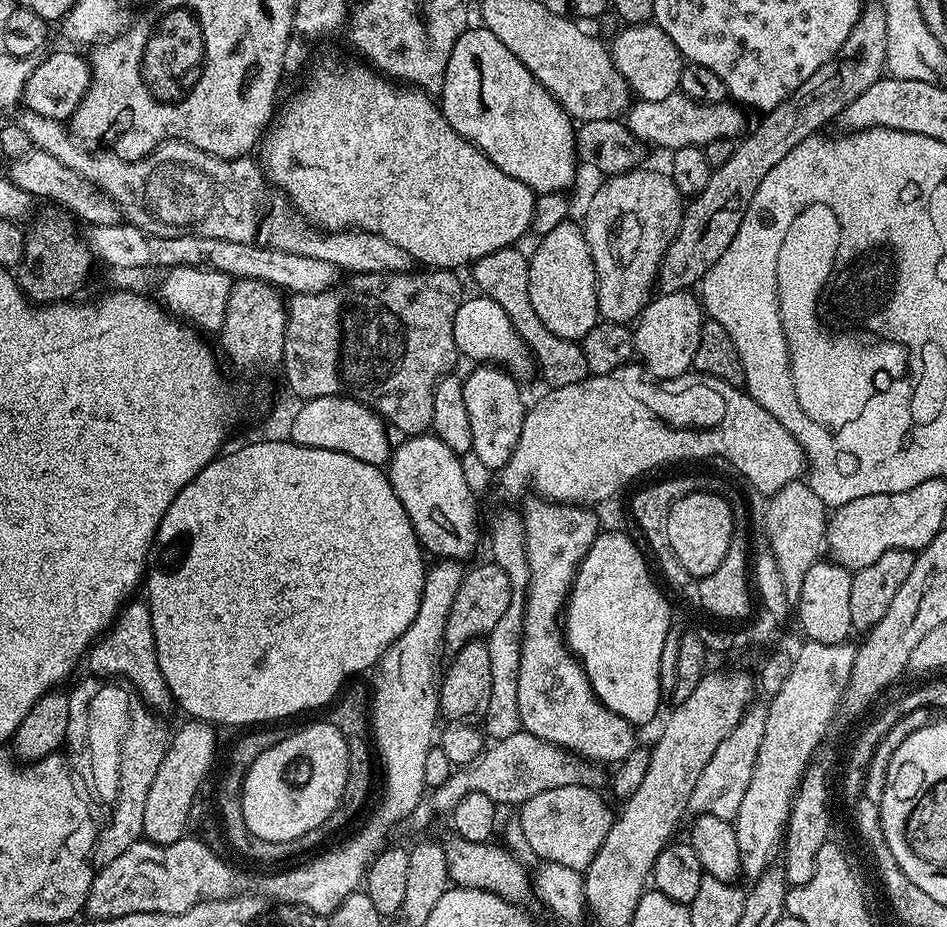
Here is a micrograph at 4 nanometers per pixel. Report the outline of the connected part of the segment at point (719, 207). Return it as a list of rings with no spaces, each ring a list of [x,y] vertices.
[[[876,2],[869,8],[867,5],[850,32],[850,38],[846,38],[835,58],[806,78],[806,82],[802,82],[792,96],[767,113],[761,119],[764,121],[736,144],[730,159],[712,170],[706,190],[687,201],[678,234],[670,242],[660,269],[656,271],[655,287],[661,293],[686,292],[695,289],[703,281],[714,262],[726,254],[726,246],[734,242],[734,234],[738,234],[738,226],[742,226],[750,198],[754,198],[758,186],[762,186],[762,178],[766,178],[766,174],[770,174],[770,170],[774,170],[774,166],[778,166],[778,162],[782,162],[782,158],[786,158],[786,154],[790,154],[798,142],[827,129],[824,127],[831,120],[833,123],[840,112],[846,110],[846,106],[850,106],[858,94],[862,94],[862,90],[870,90],[870,86],[874,86],[874,82],[885,75],[887,49],[886,10],[883,3]]]

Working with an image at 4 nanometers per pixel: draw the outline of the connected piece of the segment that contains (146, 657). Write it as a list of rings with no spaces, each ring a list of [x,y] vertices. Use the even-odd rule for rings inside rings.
[[[132,598],[121,607],[120,613],[103,636],[93,643],[86,653],[86,664],[93,677],[123,678],[149,708],[164,714],[168,707],[173,707],[172,691],[162,678],[162,670],[158,666],[158,654],[154,646],[154,630],[147,603],[143,599]]]

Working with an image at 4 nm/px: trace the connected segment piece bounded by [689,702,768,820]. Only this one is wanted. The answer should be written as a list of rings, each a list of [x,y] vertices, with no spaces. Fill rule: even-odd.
[[[753,703],[738,722],[738,726],[734,726],[734,730],[730,730],[730,734],[722,738],[718,750],[710,754],[710,762],[698,776],[691,794],[689,809],[695,815],[711,815],[723,820],[735,817],[738,806],[742,806],[742,797],[746,794],[746,786],[750,786],[750,778],[758,762],[758,750],[762,746],[762,734],[766,734],[767,718],[767,707],[763,703]]]

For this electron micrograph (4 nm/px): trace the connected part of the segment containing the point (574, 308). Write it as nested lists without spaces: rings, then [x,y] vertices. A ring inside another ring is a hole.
[[[575,219],[563,220],[554,230],[547,232],[545,236],[539,237],[540,245],[536,253],[531,253],[528,261],[530,270],[530,302],[528,303],[531,315],[536,315],[539,327],[545,328],[550,334],[558,334],[563,340],[583,341],[590,330],[599,324],[602,317],[598,310],[598,294],[596,293],[596,271],[592,261],[592,248],[586,242],[584,229]]]

